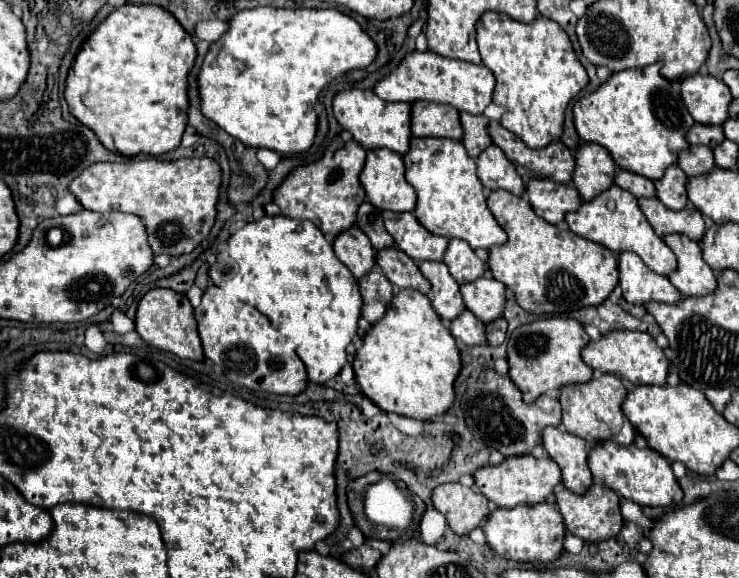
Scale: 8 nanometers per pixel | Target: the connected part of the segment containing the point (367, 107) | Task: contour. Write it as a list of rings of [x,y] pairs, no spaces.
[[[343,90],[333,98],[333,116],[365,150],[389,148],[405,154],[411,138],[411,106],[407,102],[385,102],[371,90]]]

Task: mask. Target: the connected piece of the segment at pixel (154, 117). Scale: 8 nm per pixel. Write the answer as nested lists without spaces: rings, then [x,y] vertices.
[[[123,4],[113,10],[83,42],[65,82],[65,100],[69,112],[87,128],[97,132],[97,140],[111,152],[123,156],[165,154],[179,146],[185,132],[187,74],[195,62],[197,50],[189,32],[161,6],[155,4]]]

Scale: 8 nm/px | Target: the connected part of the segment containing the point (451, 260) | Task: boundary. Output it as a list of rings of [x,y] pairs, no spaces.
[[[449,240],[443,262],[447,264],[449,274],[457,282],[475,280],[475,278],[483,276],[483,270],[485,270],[485,262],[481,262],[475,256],[475,252],[469,248],[469,244],[465,244],[465,240]]]

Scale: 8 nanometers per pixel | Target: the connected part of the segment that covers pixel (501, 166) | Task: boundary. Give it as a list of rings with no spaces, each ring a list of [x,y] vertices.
[[[489,146],[477,156],[477,176],[485,192],[503,188],[515,196],[521,196],[525,190],[525,184],[517,174],[513,162],[507,160],[503,150],[497,146]]]

